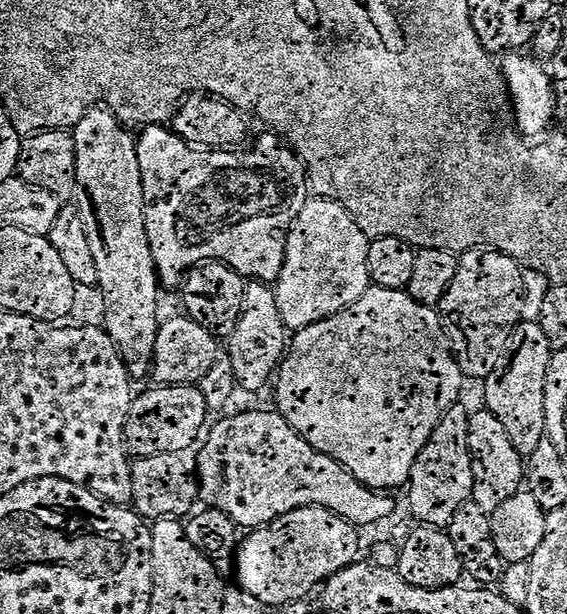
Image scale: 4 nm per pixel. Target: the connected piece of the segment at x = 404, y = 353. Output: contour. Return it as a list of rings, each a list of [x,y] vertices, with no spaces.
[[[376,289],[369,302],[371,310],[357,315],[331,342],[321,339],[300,360],[295,375],[279,390],[277,410],[310,446],[349,468],[361,484],[370,490],[395,492],[391,490],[410,483],[419,453],[444,414],[460,401],[465,370],[451,351],[438,309],[419,303],[404,290]]]

